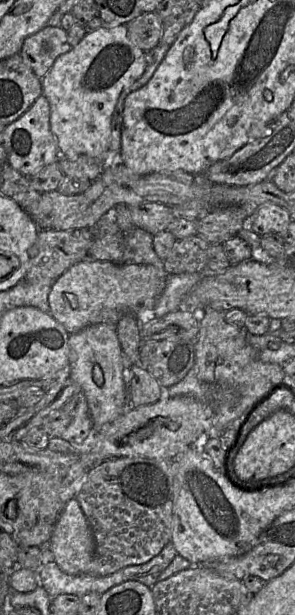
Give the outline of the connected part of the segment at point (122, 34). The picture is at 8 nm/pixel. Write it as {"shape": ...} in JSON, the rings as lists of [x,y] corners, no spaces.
{"shape":[[[126,24],[103,25],[54,61],[42,78],[42,92],[50,105],[50,129],[56,138],[60,157],[86,155],[104,163],[110,147],[111,119],[121,92],[140,78],[146,68],[145,51],[132,40]]]}

